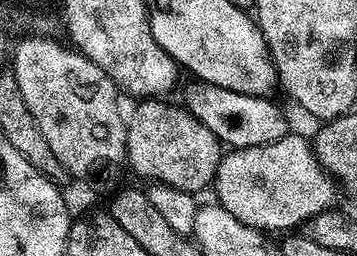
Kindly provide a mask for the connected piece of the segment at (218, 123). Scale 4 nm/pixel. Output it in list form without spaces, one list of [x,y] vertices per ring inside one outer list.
[[[195,80],[184,90],[181,104],[205,126],[209,126],[209,130],[213,130],[220,144],[234,150],[277,142],[282,136],[288,135],[287,120],[273,101],[265,96],[241,94],[216,84],[206,84],[204,80]]]

